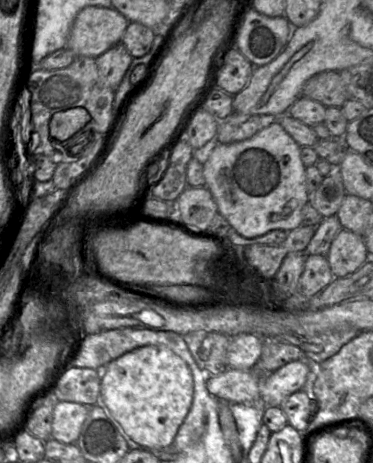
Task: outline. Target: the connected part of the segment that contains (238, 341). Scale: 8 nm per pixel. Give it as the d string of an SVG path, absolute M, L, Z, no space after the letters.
M239 334L229 338L228 368L252 370L262 353L263 341L252 334Z

